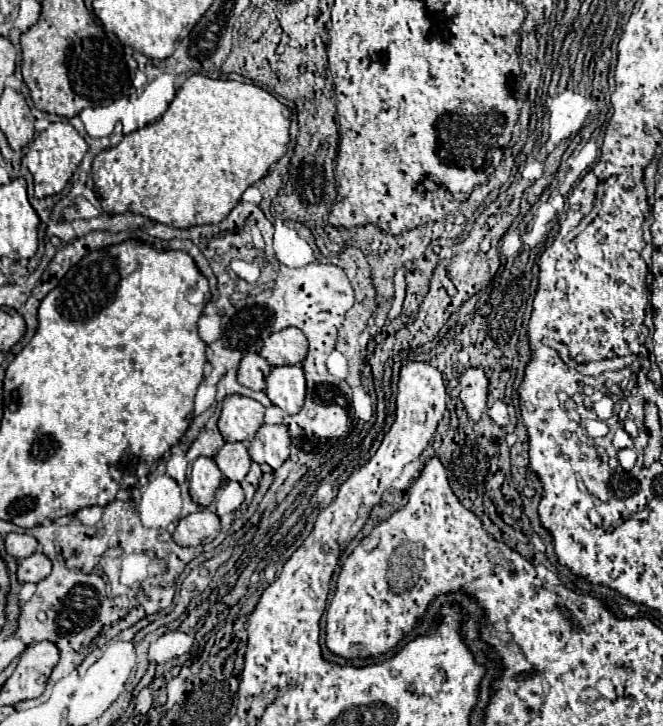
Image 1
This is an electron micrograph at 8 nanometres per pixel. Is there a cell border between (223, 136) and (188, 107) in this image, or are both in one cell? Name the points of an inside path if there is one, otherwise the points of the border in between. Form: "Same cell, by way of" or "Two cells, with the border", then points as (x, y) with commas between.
Same cell, by way of (209, 116)

